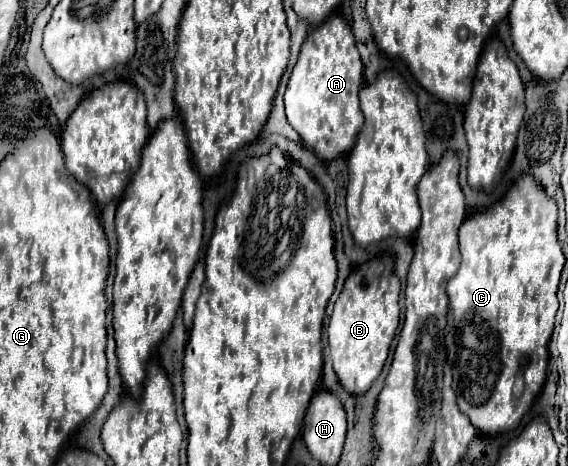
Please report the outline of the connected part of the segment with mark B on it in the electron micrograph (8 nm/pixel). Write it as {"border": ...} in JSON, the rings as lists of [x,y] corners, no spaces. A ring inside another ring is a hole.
{"border":[[[383,254],[363,266],[353,268],[345,280],[345,288],[333,306],[327,326],[333,370],[351,394],[363,394],[381,374],[389,356],[393,336],[399,326],[399,278],[395,272],[395,256]]]}

